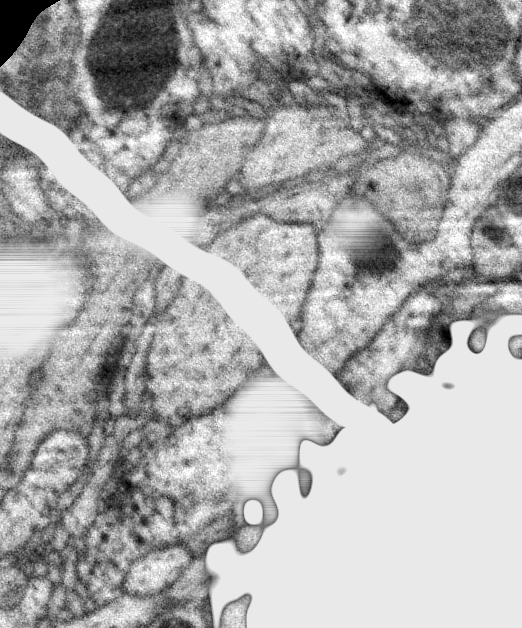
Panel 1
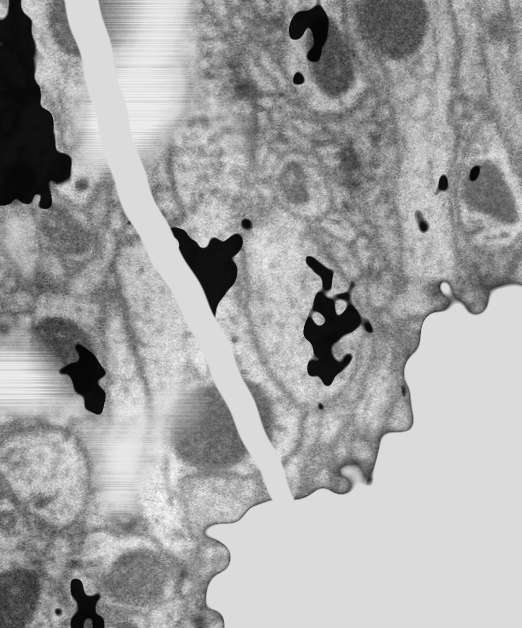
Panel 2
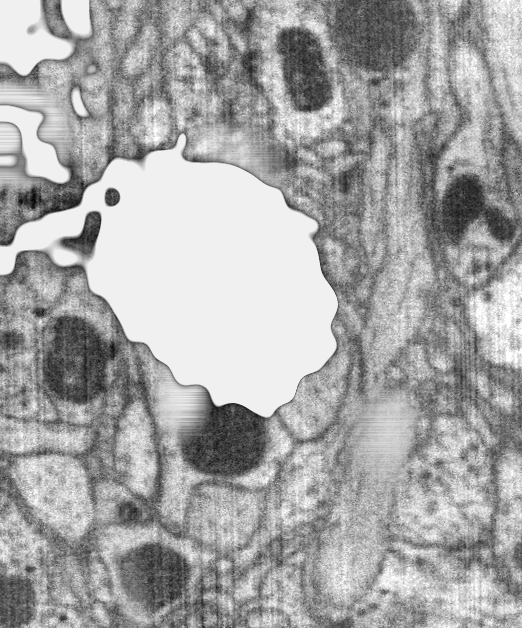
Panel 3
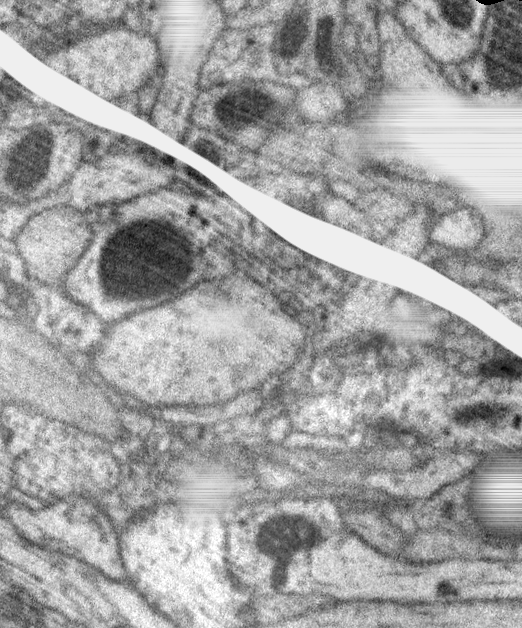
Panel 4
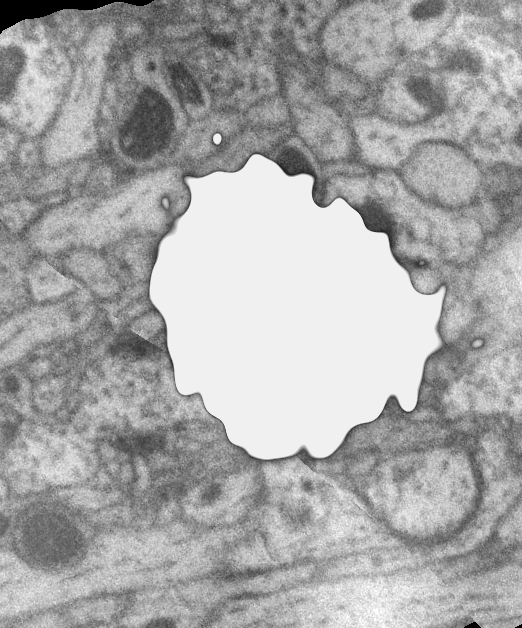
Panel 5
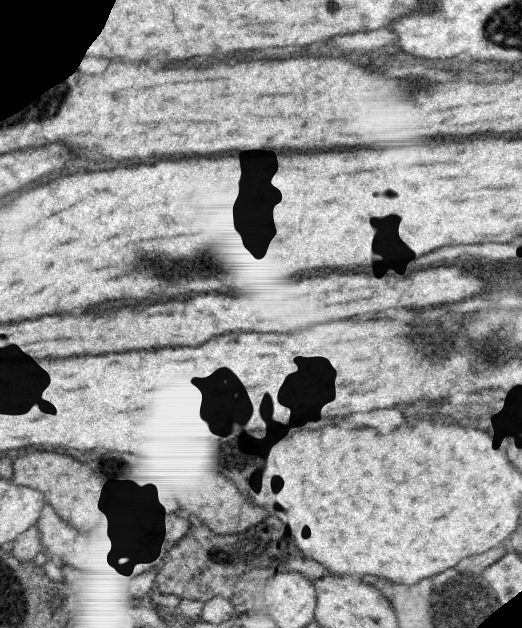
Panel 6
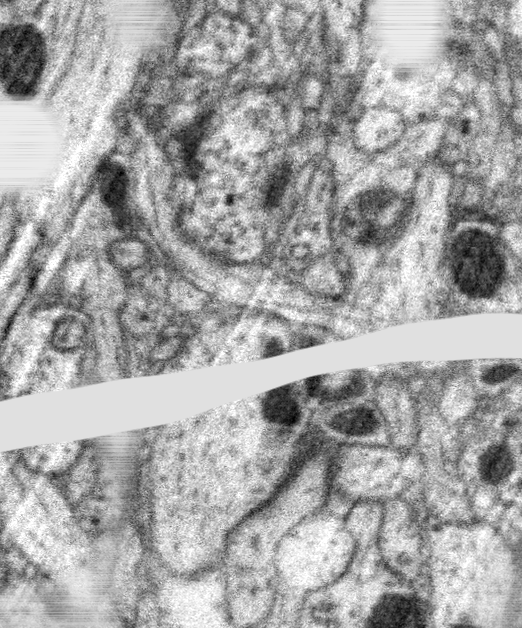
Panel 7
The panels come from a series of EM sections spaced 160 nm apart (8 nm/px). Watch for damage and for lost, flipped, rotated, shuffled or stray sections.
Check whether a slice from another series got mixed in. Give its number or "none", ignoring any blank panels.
6

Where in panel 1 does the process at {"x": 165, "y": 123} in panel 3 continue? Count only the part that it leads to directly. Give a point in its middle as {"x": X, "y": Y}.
{"x": 152, "y": 572}

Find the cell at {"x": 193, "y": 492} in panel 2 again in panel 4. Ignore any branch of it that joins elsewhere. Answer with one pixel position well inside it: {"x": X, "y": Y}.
{"x": 49, "y": 243}

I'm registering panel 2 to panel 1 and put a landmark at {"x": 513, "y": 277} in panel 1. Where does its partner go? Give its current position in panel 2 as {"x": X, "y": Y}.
{"x": 87, "y": 508}

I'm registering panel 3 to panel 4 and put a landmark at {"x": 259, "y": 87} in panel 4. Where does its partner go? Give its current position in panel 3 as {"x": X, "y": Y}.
{"x": 56, "y": 367}

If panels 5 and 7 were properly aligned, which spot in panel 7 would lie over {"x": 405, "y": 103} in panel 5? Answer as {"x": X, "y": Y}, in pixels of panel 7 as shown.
{"x": 390, "y": 546}

